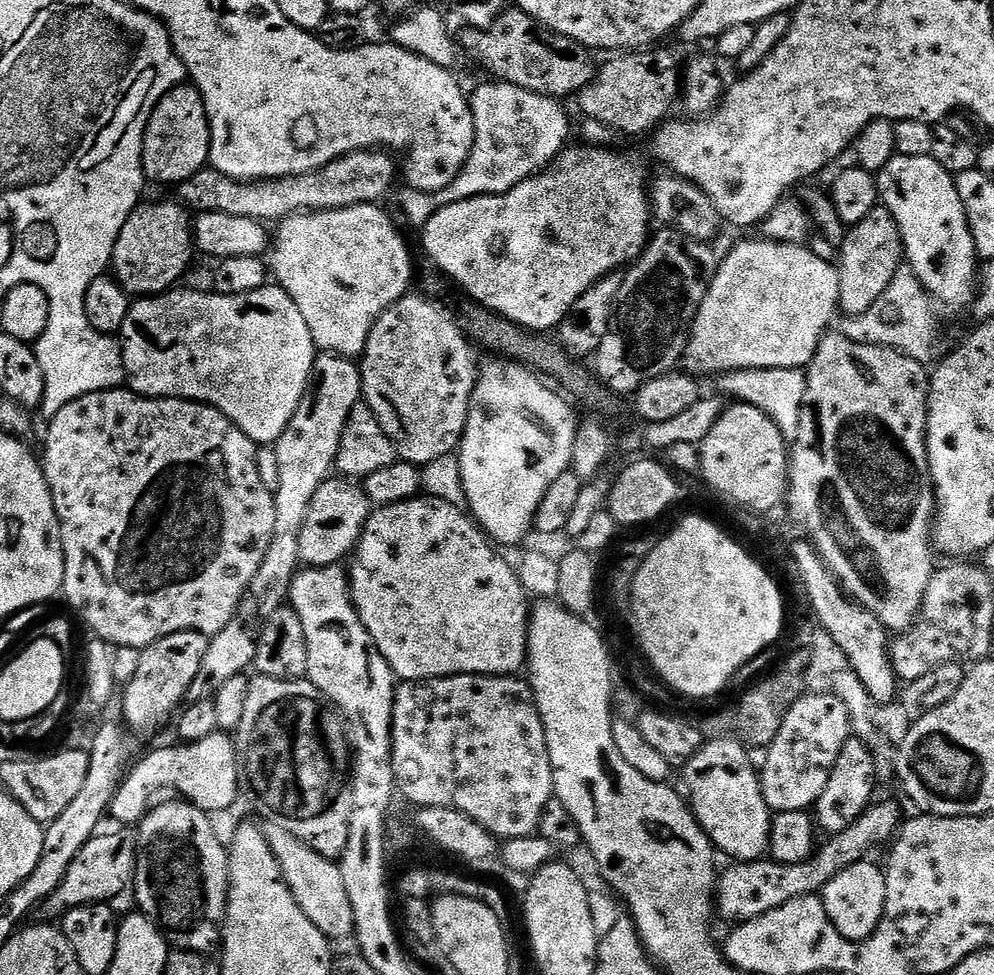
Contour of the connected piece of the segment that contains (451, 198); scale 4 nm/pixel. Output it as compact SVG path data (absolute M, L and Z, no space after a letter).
M501 80L490 82L471 93L469 104L475 124L475 142L458 178L438 192L420 192L413 188L403 192L400 202L414 225L425 227L441 209L454 202L508 192L518 183L551 167L567 147L570 120L559 99L538 95Z

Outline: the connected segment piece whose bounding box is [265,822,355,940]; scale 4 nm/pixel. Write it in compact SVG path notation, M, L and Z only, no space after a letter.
M278 822L272 824L271 827L267 827L265 836L270 842L271 849L274 850L275 857L279 860L284 880L294 894L295 900L302 907L303 913L328 939L351 937L354 934L354 912L344 885L341 865L329 857L318 854L296 835L290 834L282 824Z

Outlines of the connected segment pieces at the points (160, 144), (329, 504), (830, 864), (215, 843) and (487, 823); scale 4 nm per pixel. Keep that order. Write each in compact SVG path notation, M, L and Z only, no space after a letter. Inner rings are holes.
M195 86L175 88L158 101L144 131L144 175L149 181L179 186L209 163L212 132L208 129L204 101Z
M330 478L318 486L318 494L314 494L310 510L306 510L306 522L302 522L302 534L298 538L301 561L313 568L347 561L355 553L369 515L370 501L359 483L348 478Z
M892 800L873 803L846 830L829 835L828 840L819 845L808 859L793 864L779 864L771 858L741 860L729 863L729 868L719 873L714 893L714 904L731 922L753 920L794 898L814 896L823 893L824 887L842 874L850 866L861 863L867 852L875 850L879 844L887 845L897 835L902 823L900 808ZM889 839L889 840L888 840ZM888 840L888 841L887 841ZM824 844L824 845L823 845Z
M175 798L176 800L168 800L165 804L152 806L148 812L141 817L138 823L140 836L138 835L138 847L136 850L136 879L134 881L134 893L136 892L136 904L141 913L155 920L161 929L167 930L169 933L177 932L180 935L179 942L181 945L187 946L189 949L200 950L203 944L208 944L211 940L219 941L222 936L222 925L226 919L228 911L228 853L229 849L220 841L220 836L216 833L216 828L212 825L213 817L209 813L204 812L198 805L192 804L188 799Z
M438 676L435 680L409 680L401 683L396 690L392 711L392 765L396 775L399 795L420 808L448 807L468 815L483 825L487 831L501 841L531 836L539 829L540 819L546 806L554 799L552 787L552 763L546 742L546 730L542 726L540 712L532 699L532 689L527 679L514 676Z

